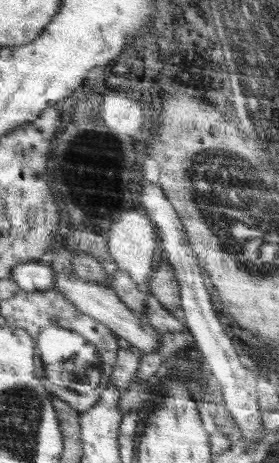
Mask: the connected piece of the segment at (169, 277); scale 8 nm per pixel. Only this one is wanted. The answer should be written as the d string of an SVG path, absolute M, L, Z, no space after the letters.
M166 260L161 262L159 267L153 272L148 285L148 292L154 295L168 311L174 311L180 306L182 300L182 290L180 282L176 278L176 270Z

